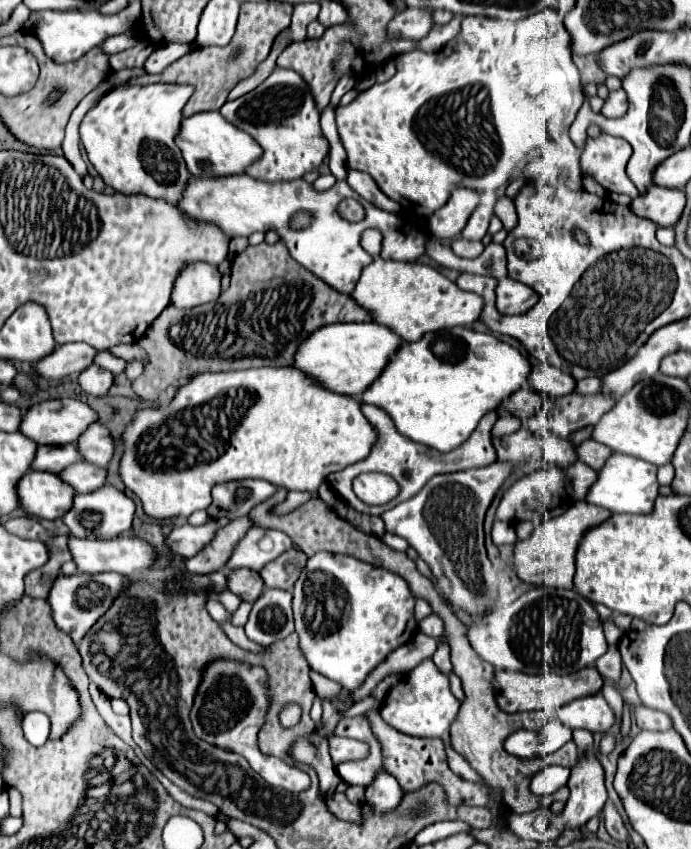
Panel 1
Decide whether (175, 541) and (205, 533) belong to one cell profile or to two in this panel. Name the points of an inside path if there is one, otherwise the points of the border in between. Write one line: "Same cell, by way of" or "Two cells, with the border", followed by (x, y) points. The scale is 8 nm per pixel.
Same cell, by way of (188, 535)

